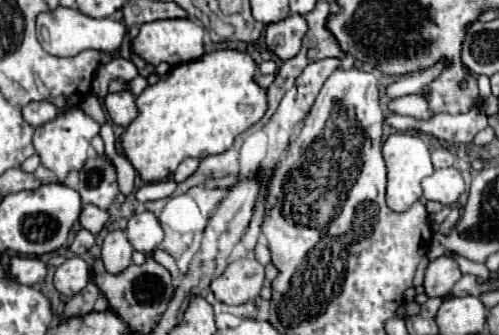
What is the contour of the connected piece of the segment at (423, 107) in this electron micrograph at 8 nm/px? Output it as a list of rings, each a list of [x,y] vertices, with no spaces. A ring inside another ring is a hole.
[[[419,94],[395,98],[387,104],[387,108],[395,114],[407,114],[407,116],[415,116],[415,118],[431,118],[433,116],[427,106],[427,100]]]

